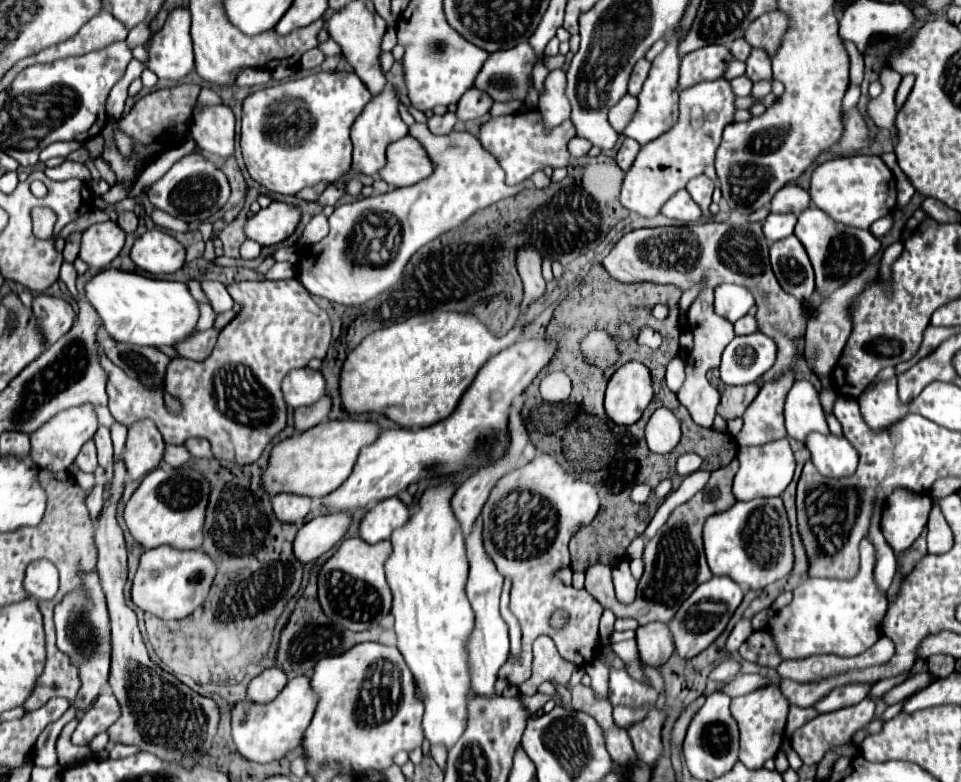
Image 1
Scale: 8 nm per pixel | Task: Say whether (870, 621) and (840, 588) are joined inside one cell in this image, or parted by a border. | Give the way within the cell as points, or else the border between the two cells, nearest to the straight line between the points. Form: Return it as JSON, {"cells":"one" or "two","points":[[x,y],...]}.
{"cells":"one","points":[[856,622]]}

